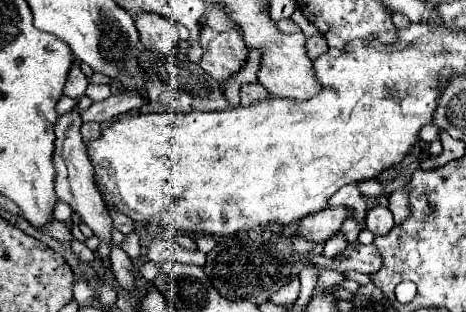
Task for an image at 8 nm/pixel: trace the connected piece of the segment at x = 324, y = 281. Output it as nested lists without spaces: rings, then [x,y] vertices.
[[[325,269],[325,271],[321,271],[321,275],[319,275],[319,283],[317,283],[315,291],[323,291],[325,287],[329,287],[329,285],[339,285],[339,283],[343,283],[343,281],[345,281],[345,273],[339,273],[339,271],[333,271],[333,269]]]

